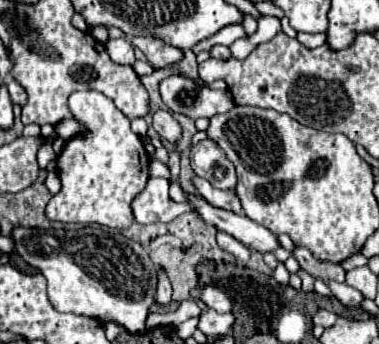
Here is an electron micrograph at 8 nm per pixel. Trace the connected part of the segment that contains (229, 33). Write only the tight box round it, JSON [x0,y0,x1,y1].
[194,24,246,53]

